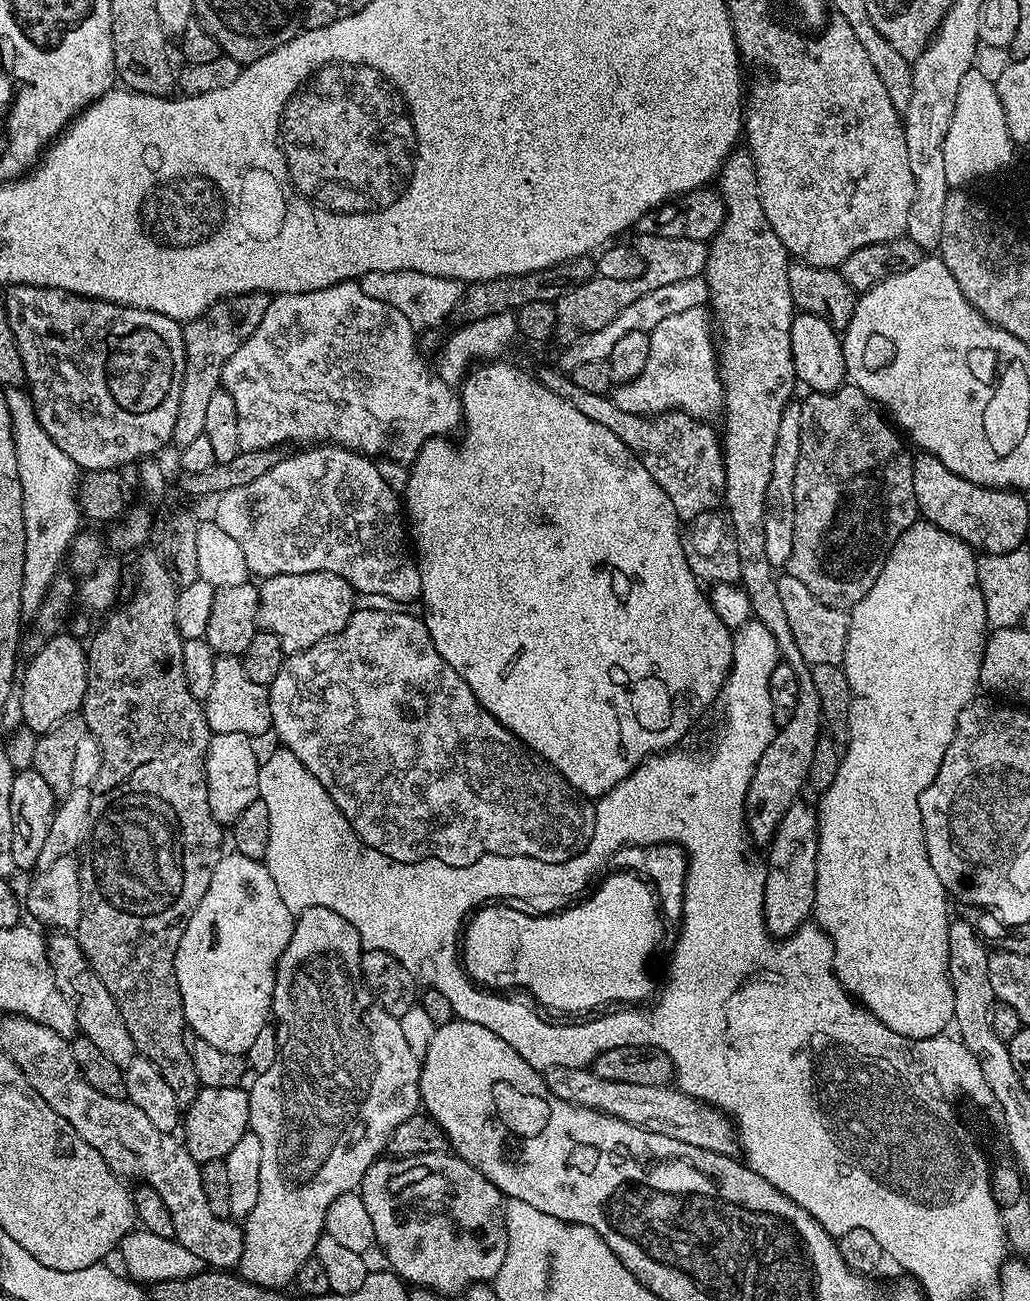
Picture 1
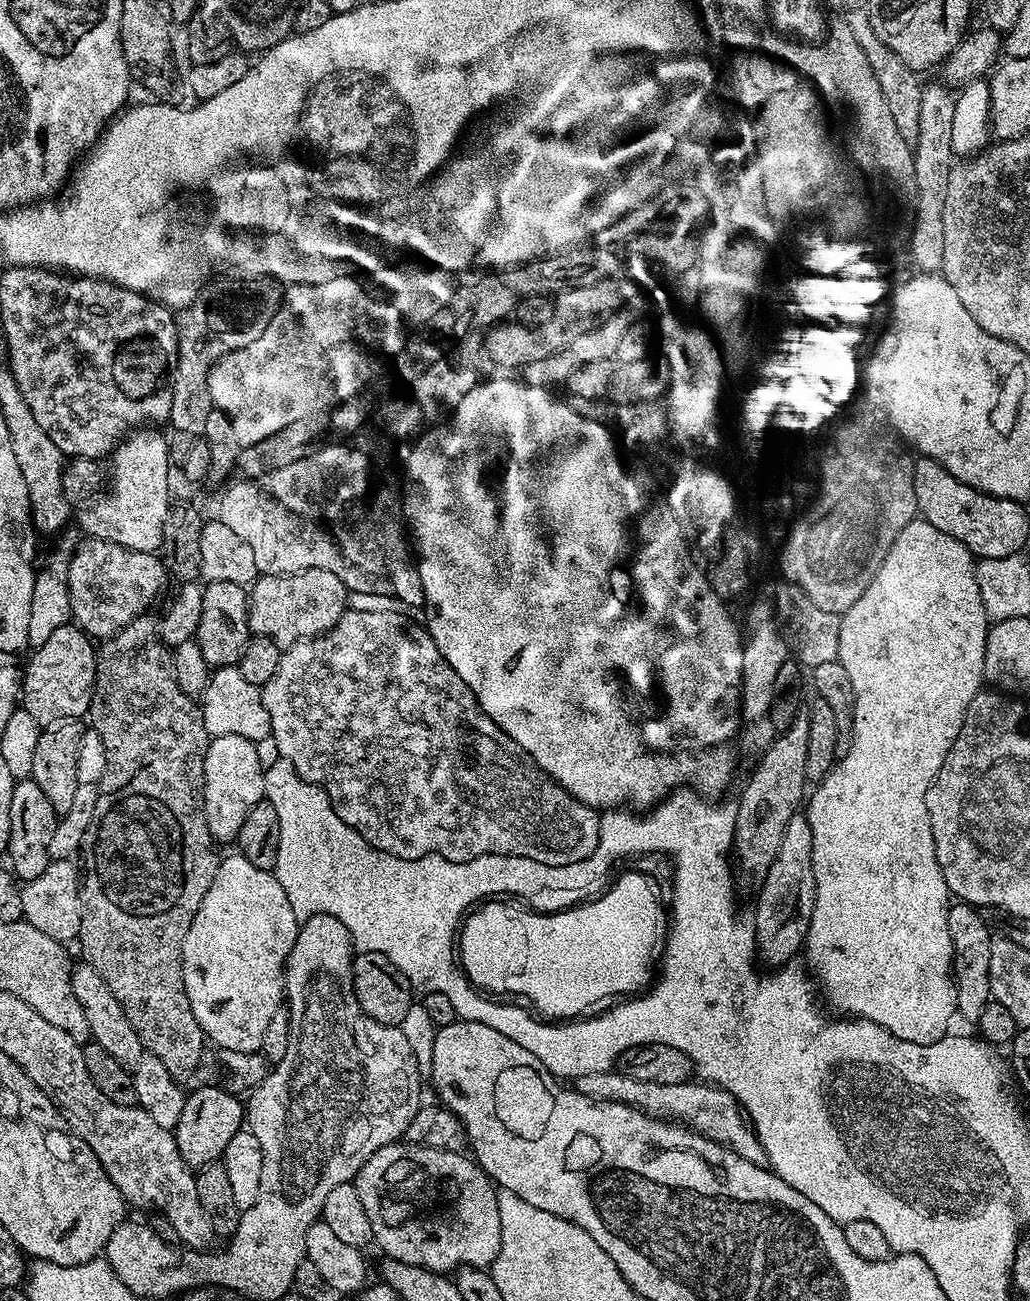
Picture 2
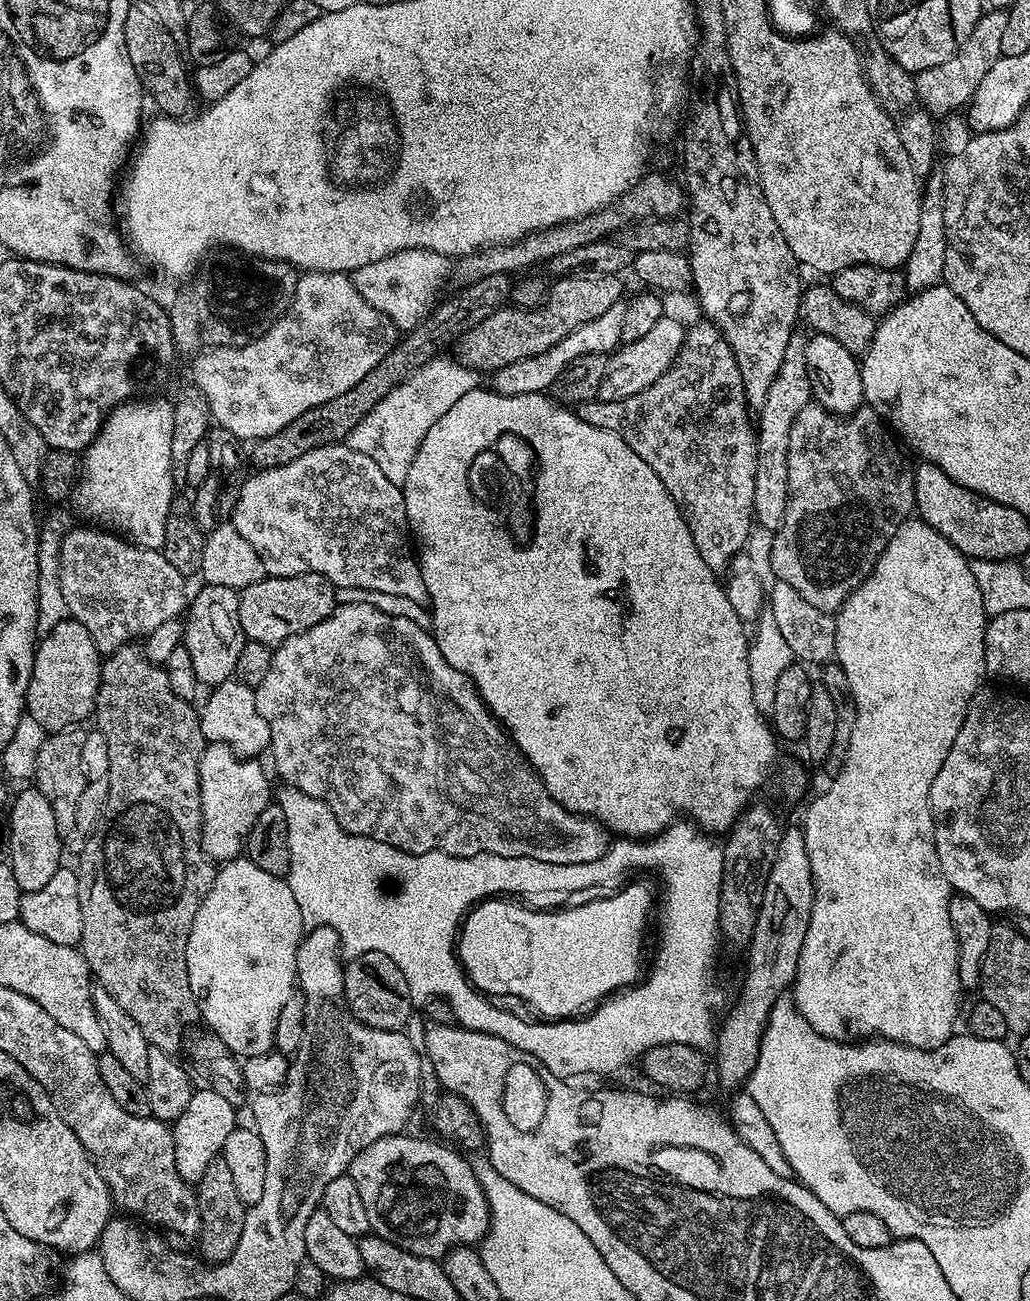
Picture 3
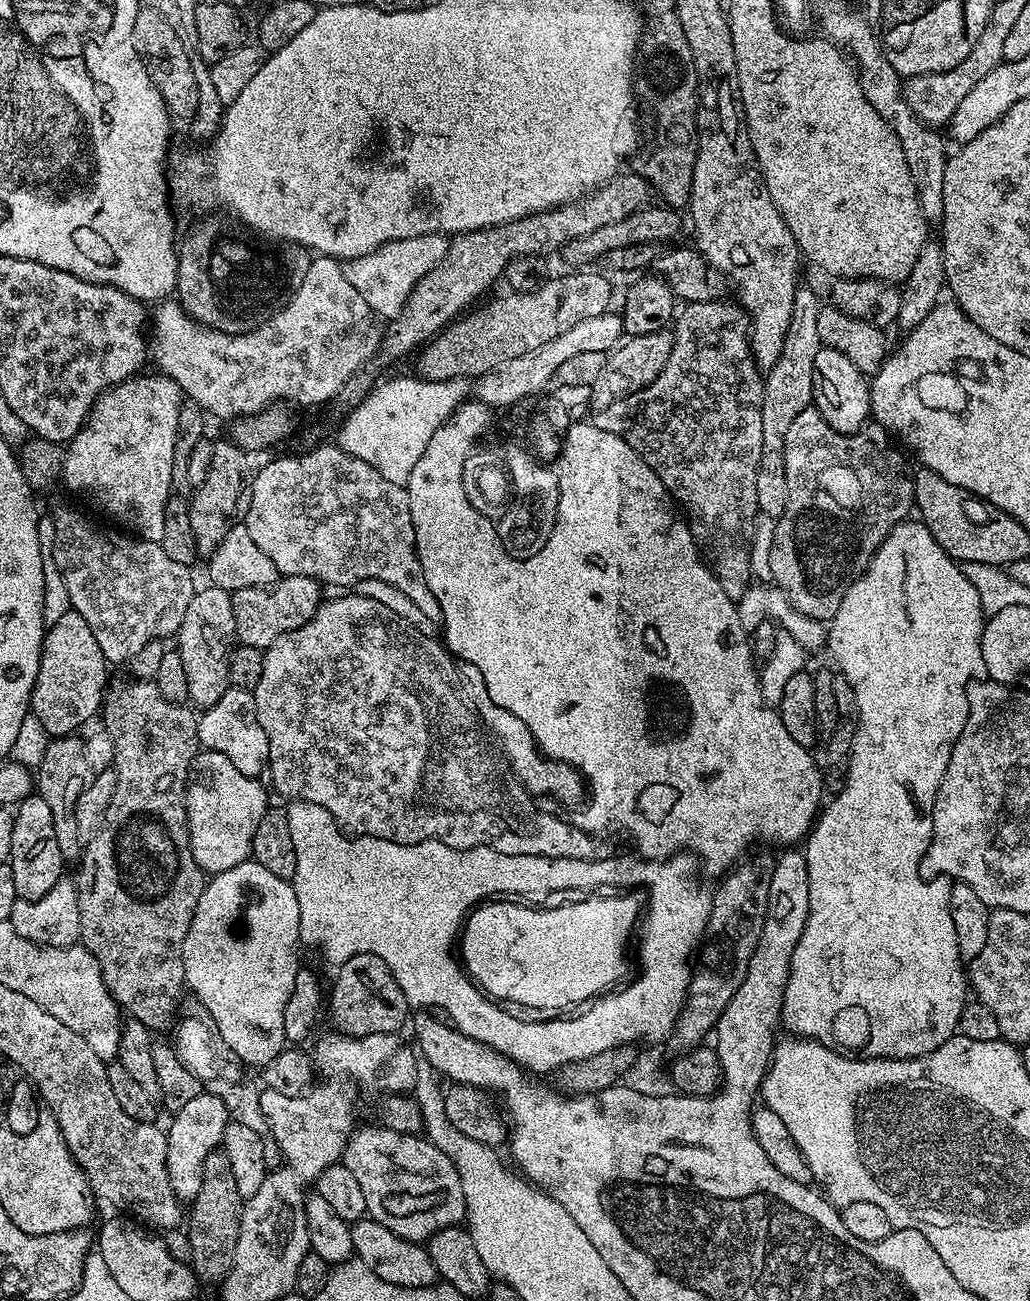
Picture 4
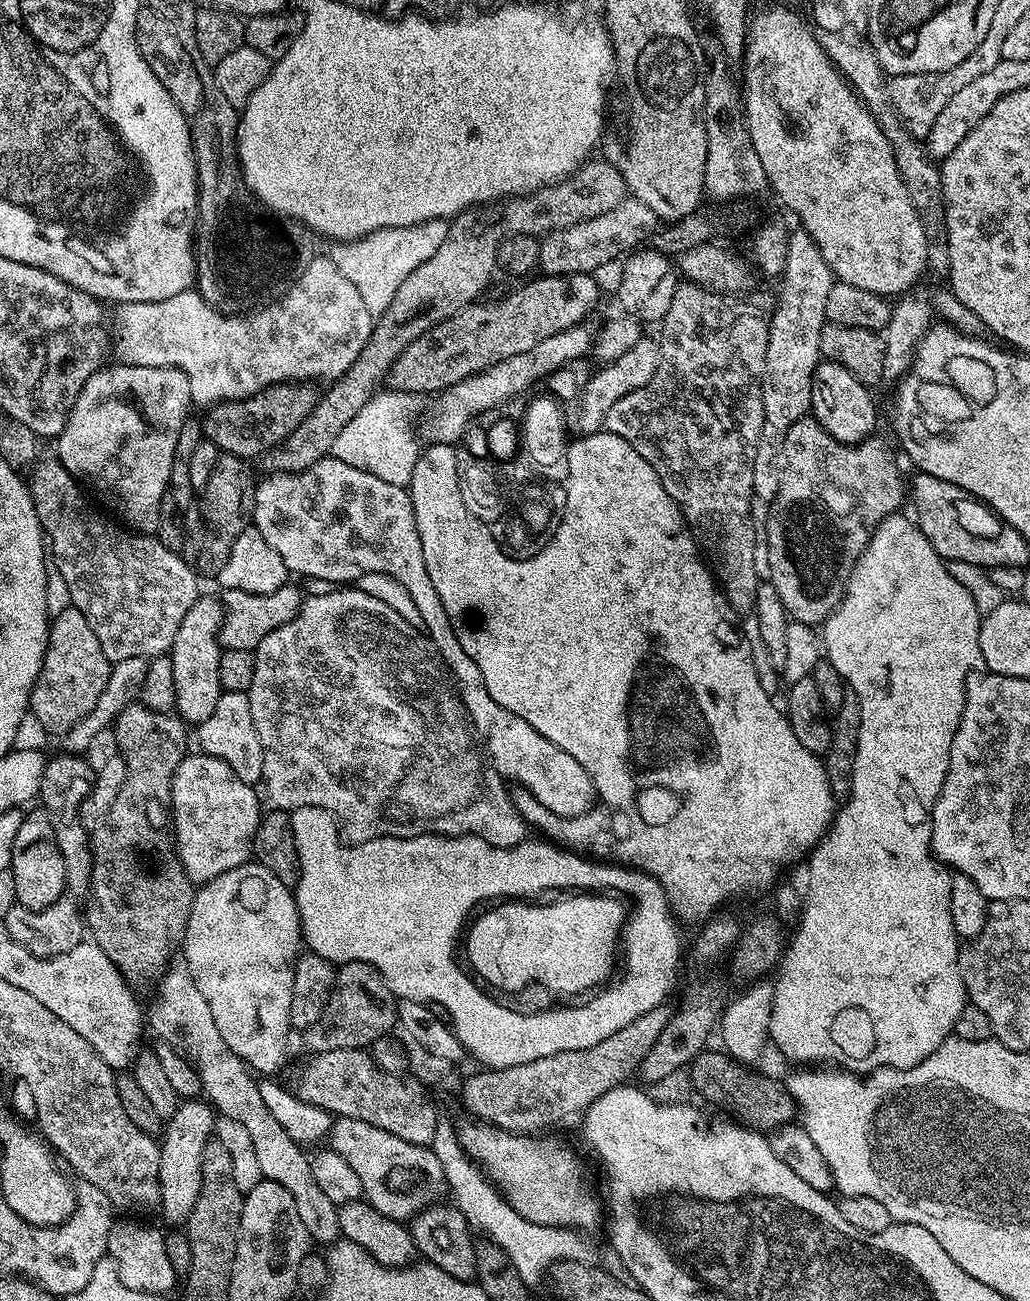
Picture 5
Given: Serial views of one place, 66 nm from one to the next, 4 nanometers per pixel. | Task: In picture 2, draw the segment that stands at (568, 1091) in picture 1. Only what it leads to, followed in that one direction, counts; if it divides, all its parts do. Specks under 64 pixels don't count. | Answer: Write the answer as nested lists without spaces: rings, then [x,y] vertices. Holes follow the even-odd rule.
[[[619,1070],[588,1071],[590,1072],[586,1074],[584,1072],[575,1077],[576,1091],[595,1100],[618,1102],[637,1108],[639,1112],[644,1112],[647,1116],[679,1122],[698,1133],[699,1136],[705,1136],[708,1140],[726,1146],[731,1152],[738,1154],[738,1158],[746,1158],[746,1162],[754,1162],[761,1166],[767,1165],[768,1155],[758,1138],[756,1129],[752,1127],[743,1104],[736,1101],[732,1092],[727,1092],[726,1089],[717,1088],[707,1082],[666,1086],[662,1082],[642,1082]]]

